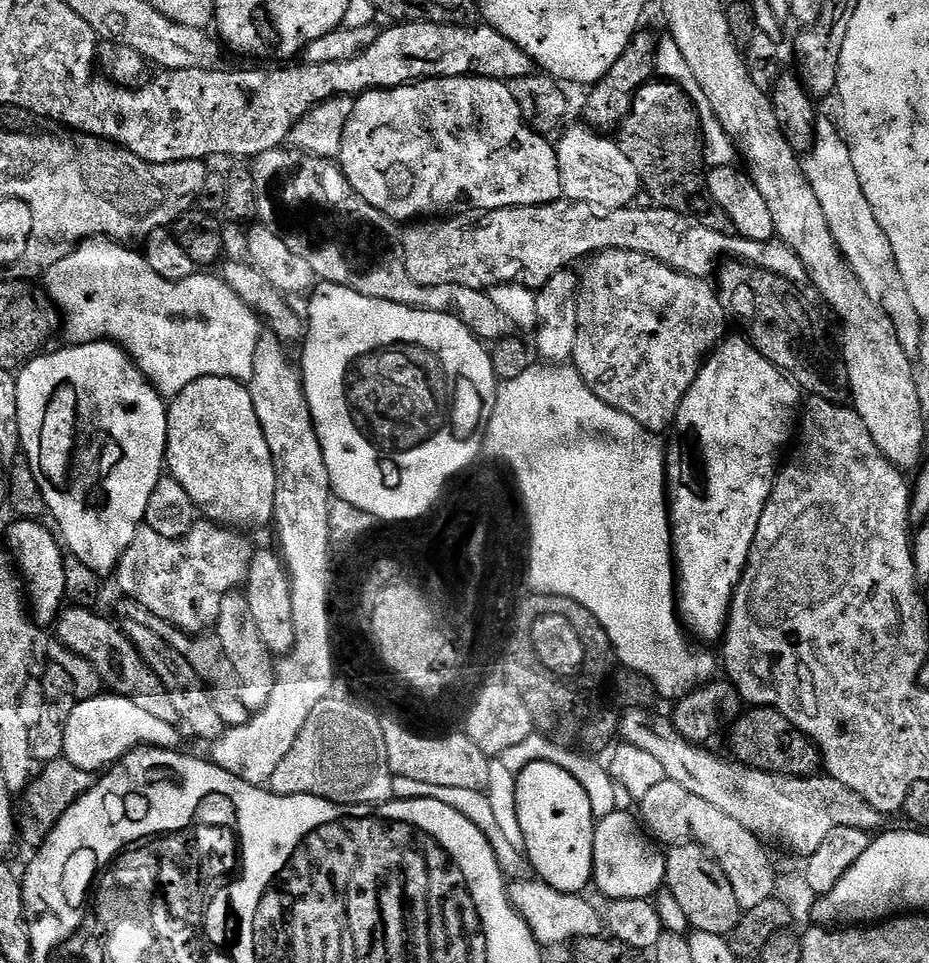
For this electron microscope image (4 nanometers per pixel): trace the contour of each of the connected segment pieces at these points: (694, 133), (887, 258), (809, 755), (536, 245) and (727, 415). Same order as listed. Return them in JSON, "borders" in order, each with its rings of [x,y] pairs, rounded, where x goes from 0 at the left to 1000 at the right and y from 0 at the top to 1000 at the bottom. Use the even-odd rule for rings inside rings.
{"borders":[[[[699,85],[690,89],[682,97],[682,105],[678,115],[672,121],[666,130],[665,148],[676,163],[680,166],[681,172],[687,177],[687,181],[691,181],[691,174],[719,174],[719,166],[723,166],[721,170],[726,172],[723,177],[728,177],[728,183],[740,188],[742,183],[736,180],[736,170],[741,170],[741,174],[745,179],[745,170],[756,170],[756,141],[753,136],[753,123],[749,119],[749,111],[745,109],[745,104],[736,97],[734,91],[728,87],[718,85]]],[[[903,136],[885,138],[874,159],[867,166],[864,163],[863,178],[881,206],[896,249],[904,256],[905,266],[917,277],[917,283],[930,298],[931,305],[941,313],[954,313],[958,301],[958,280],[962,276],[960,256],[939,224],[907,140]]],[[[809,733],[791,745],[788,756],[788,781],[795,792],[818,802],[834,802],[836,806],[873,806],[884,796],[882,777],[875,775],[865,761],[859,759],[834,735]]],[[[604,206],[594,212],[537,216],[526,220],[504,218],[501,219],[501,224],[488,223],[485,226],[469,226],[464,231],[448,231],[436,236],[439,238],[436,239],[435,246],[431,249],[432,255],[435,256],[435,262],[433,261],[435,278],[440,289],[454,297],[492,295],[527,301],[533,295],[561,295],[567,299],[580,301],[587,295],[591,295],[596,287],[604,286],[608,281],[607,277],[618,273],[623,266],[633,268],[640,263],[654,262],[659,258],[664,258],[671,262],[695,264],[721,276],[728,282],[737,282],[740,287],[765,288],[776,271],[787,268],[789,271],[801,271],[820,280],[831,281],[856,297],[871,294],[870,281],[863,276],[859,264],[855,264],[855,260],[850,260],[850,255],[846,255],[839,247],[805,249],[795,243],[783,245],[781,242],[774,241],[771,237],[761,237],[756,229],[748,228],[745,222],[709,214],[685,215],[649,216],[646,212],[621,212],[619,207]]],[[[800,348],[788,349],[785,353],[776,352],[761,367],[760,373],[752,379],[751,385],[745,390],[745,399],[738,405],[732,420],[729,421],[726,429],[726,445],[728,454],[723,462],[717,465],[717,516],[718,531],[721,533],[722,555],[723,555],[723,576],[726,578],[727,614],[730,616],[730,636],[735,647],[741,648],[755,660],[755,666],[774,666],[779,659],[784,646],[784,633],[788,630],[788,619],[792,616],[792,607],[797,605],[801,591],[805,589],[807,574],[809,571],[809,560],[814,558],[814,547],[818,541],[820,530],[827,523],[827,515],[831,511],[831,504],[835,497],[837,481],[835,472],[844,465],[844,460],[849,457],[855,449],[855,437],[859,432],[859,425],[862,423],[863,407],[849,391],[830,378],[823,371],[806,356]]]]}

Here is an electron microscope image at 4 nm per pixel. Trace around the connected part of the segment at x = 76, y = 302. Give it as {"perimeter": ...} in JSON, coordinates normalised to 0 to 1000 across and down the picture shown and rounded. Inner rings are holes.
{"perimeter":[[[96,247],[85,255],[79,256],[78,261],[72,266],[51,275],[47,287],[46,298],[50,300],[52,307],[57,316],[67,325],[67,336],[72,343],[73,353],[80,357],[96,357],[102,353],[119,353],[123,357],[128,357],[135,366],[141,370],[155,389],[156,395],[167,403],[170,410],[175,413],[186,413],[198,404],[205,401],[205,397],[209,397],[219,390],[247,390],[249,395],[256,395],[259,397],[270,396],[273,388],[273,368],[276,360],[282,348],[282,336],[274,324],[271,323],[267,317],[263,316],[256,309],[256,305],[252,305],[252,301],[245,299],[245,294],[242,293],[236,286],[219,287],[212,285],[200,289],[199,291],[180,291],[170,285],[166,285],[166,280],[161,280],[154,265],[150,261],[141,262],[141,256],[135,255],[132,252],[115,247]]]}

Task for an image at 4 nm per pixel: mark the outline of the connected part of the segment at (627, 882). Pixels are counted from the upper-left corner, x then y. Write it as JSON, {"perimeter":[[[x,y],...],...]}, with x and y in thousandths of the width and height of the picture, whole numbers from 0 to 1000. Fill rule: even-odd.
{"perimeter":[[[654,841],[647,852],[645,848],[640,853],[637,866],[639,922],[654,935],[670,933],[696,935],[705,931],[705,926],[713,922],[719,908],[716,886],[714,884],[710,886],[709,883],[712,884],[691,863],[686,848],[679,842]]]}

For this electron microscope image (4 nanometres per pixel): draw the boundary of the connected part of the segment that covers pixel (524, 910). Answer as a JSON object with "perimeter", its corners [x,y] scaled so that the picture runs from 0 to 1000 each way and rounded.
{"perimeter":[[[580,912],[552,913],[546,919],[545,929],[551,944],[566,957],[573,972],[582,982],[590,980],[607,980],[647,971],[651,967],[648,947],[640,943],[628,929],[619,926],[596,924]]]}

